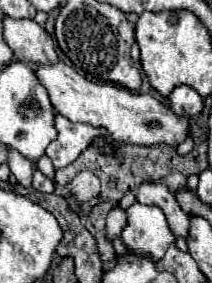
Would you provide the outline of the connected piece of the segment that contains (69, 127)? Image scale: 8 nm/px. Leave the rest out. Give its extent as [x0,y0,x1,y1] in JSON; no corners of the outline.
[44,114,106,168]

